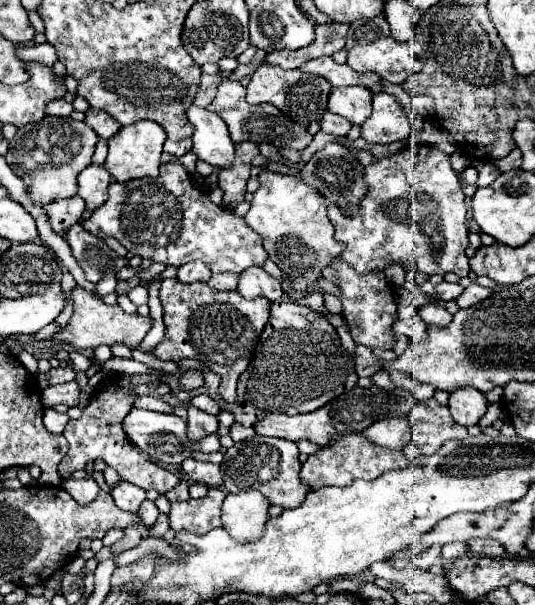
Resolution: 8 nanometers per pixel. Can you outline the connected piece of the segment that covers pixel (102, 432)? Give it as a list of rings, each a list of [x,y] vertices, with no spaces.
[[[134,374],[134,376],[126,376],[126,378],[128,378],[128,386],[120,386],[116,382],[116,376],[110,376],[102,386],[96,388],[92,402],[84,408],[84,414],[78,420],[70,420],[66,424],[64,438],[68,440],[68,452],[62,458],[58,472],[66,480],[74,470],[82,470],[82,468],[86,468],[86,464],[90,464],[94,460],[104,460],[108,466],[112,466],[120,474],[122,480],[136,484],[144,490],[156,488],[160,494],[166,494],[168,490],[178,486],[180,478],[176,474],[160,468],[158,464],[150,462],[144,454],[140,454],[140,450],[130,442],[128,434],[122,428],[122,420],[126,418],[126,414],[134,406],[134,400],[138,398],[138,394],[134,392],[136,386],[140,386],[140,384],[158,386],[156,374]]]

